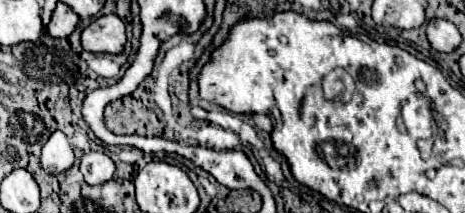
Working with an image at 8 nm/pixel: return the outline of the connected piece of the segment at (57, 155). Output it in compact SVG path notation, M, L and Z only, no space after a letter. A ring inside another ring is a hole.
M55 131L41 151L43 169L49 175L59 175L59 173L65 173L73 165L73 161L75 161L75 155L67 135L61 131Z

